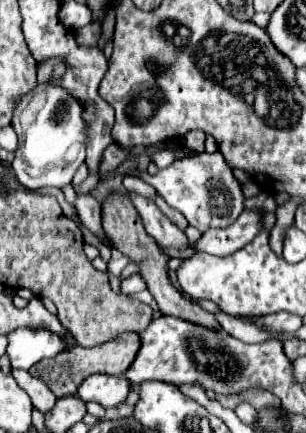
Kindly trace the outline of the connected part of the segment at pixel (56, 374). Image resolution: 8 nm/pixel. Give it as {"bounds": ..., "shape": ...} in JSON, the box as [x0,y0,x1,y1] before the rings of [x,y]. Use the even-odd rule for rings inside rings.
{"bounds":[28,332,140,398],"shape":[[[120,332],[114,340],[108,340],[100,346],[94,348],[82,348],[76,346],[72,350],[60,352],[54,358],[46,358],[40,360],[36,366],[32,366],[28,372],[40,380],[46,382],[46,386],[56,394],[56,398],[64,398],[70,394],[78,392],[78,386],[84,382],[84,378],[88,378],[90,374],[110,374],[110,376],[122,376],[128,366],[132,364],[132,360],[136,358],[136,352],[140,348],[140,338],[136,336],[136,332]]]}

